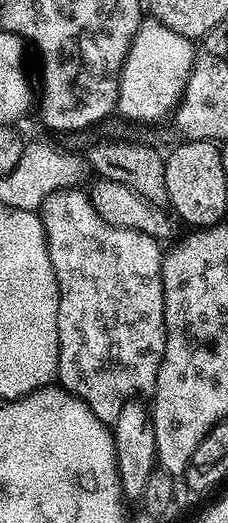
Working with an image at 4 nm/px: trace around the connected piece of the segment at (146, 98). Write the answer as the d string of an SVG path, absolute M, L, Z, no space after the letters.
M145 19L131 50L126 54L120 75L120 93L116 103L119 115L124 115L128 120L137 120L140 124L160 120L163 116L171 117L184 99L197 53L193 41L187 40L182 34L176 34L170 30L170 26L162 26L162 22Z

